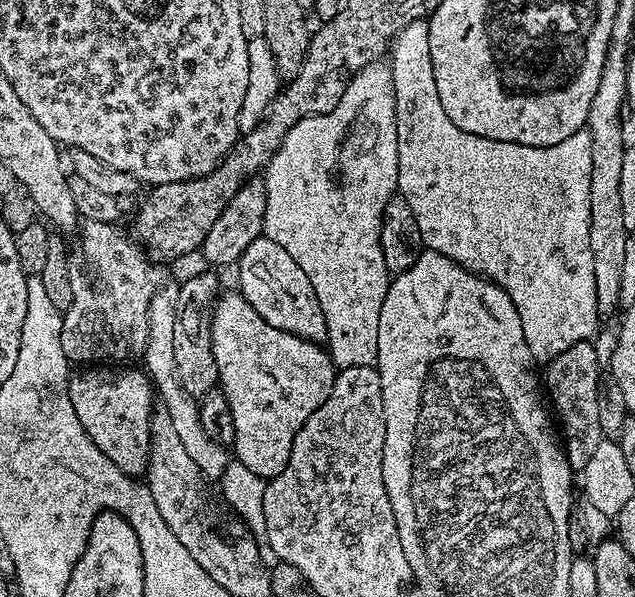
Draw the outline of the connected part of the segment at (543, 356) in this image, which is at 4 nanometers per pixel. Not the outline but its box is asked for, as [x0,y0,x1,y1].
[389,19,600,362]

